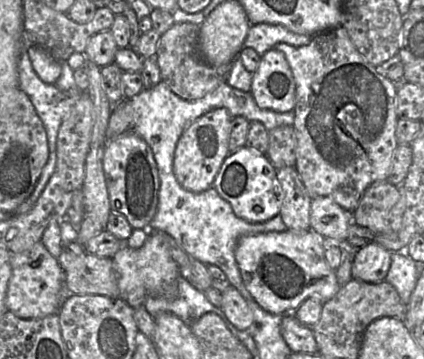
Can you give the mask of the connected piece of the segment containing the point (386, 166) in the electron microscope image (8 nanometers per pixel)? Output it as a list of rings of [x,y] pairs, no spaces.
[[[341,26],[312,36],[307,45],[279,43],[274,49],[285,56],[296,84],[293,128],[297,146],[294,168],[312,199],[329,197],[346,211],[354,212],[367,188],[373,182],[388,180],[390,175],[393,154],[398,146],[395,135],[397,87],[363,58]]]

